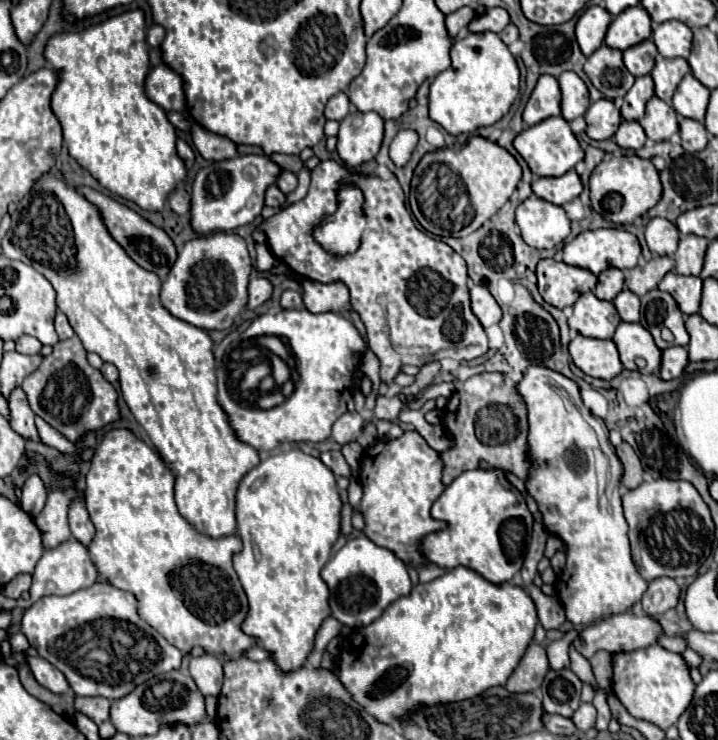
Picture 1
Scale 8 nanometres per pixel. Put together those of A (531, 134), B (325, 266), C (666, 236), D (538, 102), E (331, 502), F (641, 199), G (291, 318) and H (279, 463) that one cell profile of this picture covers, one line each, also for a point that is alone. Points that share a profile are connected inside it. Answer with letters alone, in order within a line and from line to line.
A
B
C
D
E H
F
G

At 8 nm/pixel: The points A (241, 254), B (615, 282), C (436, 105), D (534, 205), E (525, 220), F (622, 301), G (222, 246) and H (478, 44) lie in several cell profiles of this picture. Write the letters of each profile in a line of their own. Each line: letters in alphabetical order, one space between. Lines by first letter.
A G
B
C H
D E
F

